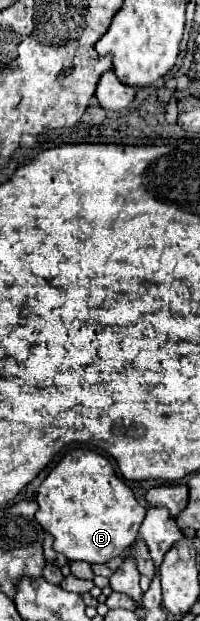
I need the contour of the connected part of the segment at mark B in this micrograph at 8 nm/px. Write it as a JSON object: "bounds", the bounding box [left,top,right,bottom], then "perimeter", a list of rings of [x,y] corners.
{"bounds":[35,449,145,563],"perimeter":[[[71,449],[47,479],[41,483],[37,493],[39,511],[35,519],[41,527],[53,535],[53,549],[63,553],[69,561],[87,561],[87,563],[107,563],[109,559],[125,553],[135,541],[139,525],[145,519],[145,507],[141,507],[133,495],[133,491],[117,477],[113,465],[103,455],[91,449]]]}

